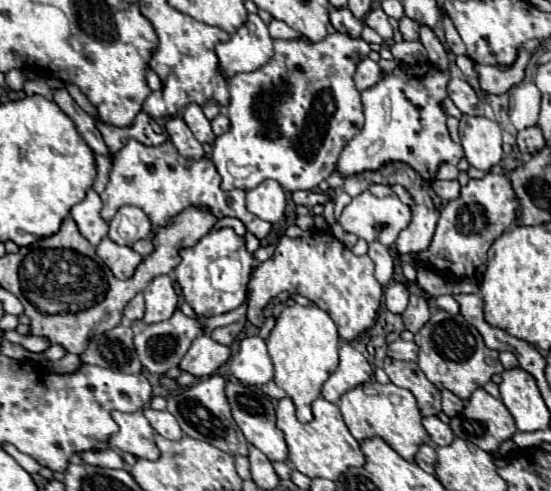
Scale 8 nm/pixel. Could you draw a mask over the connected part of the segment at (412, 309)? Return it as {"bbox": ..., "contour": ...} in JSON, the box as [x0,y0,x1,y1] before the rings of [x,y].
{"bbox":[401,298,431,334],"contour":[[[409,298],[409,306],[401,314],[401,318],[403,318],[403,324],[409,332],[415,334],[417,330],[421,330],[421,326],[431,318],[427,300],[425,298]]]}

